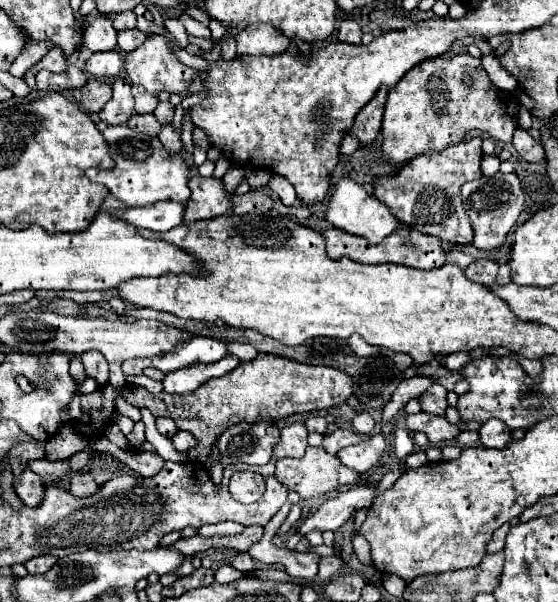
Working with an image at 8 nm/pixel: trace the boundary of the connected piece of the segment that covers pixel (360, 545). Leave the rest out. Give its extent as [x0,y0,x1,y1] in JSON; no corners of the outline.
[351,532,373,566]

